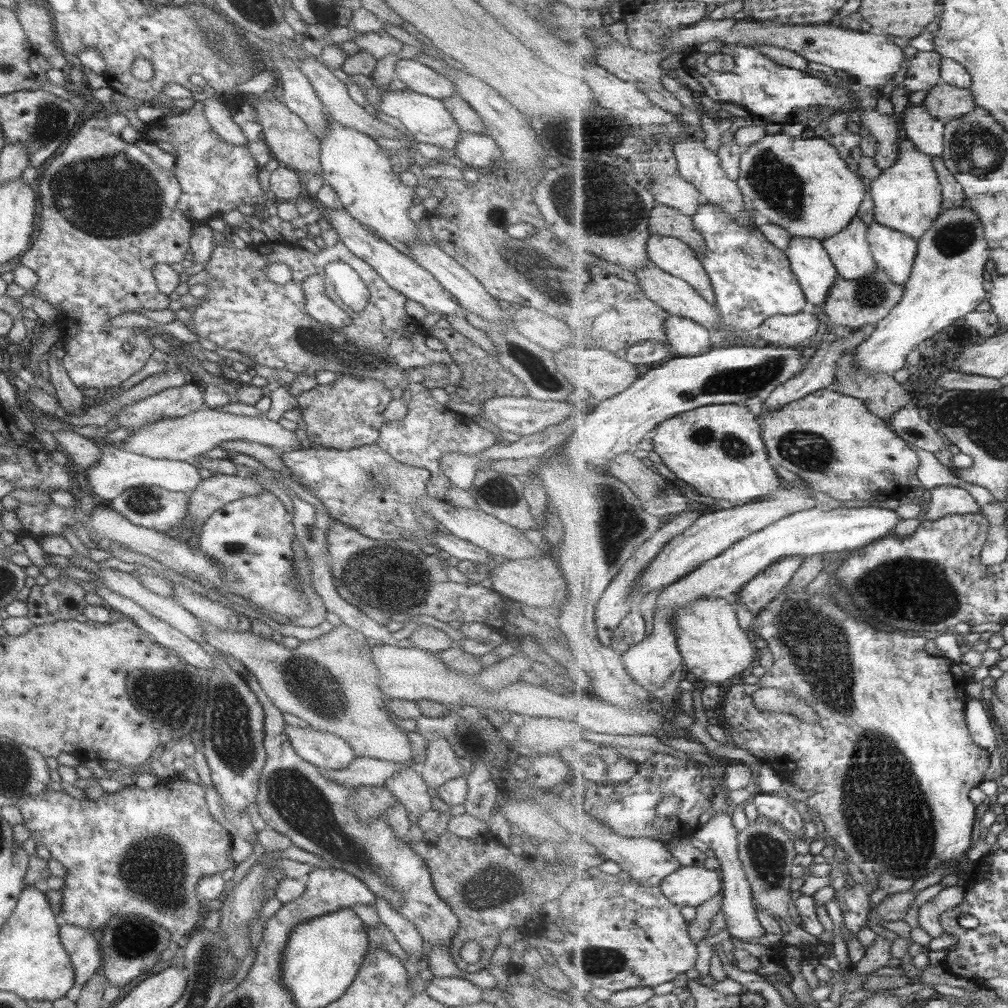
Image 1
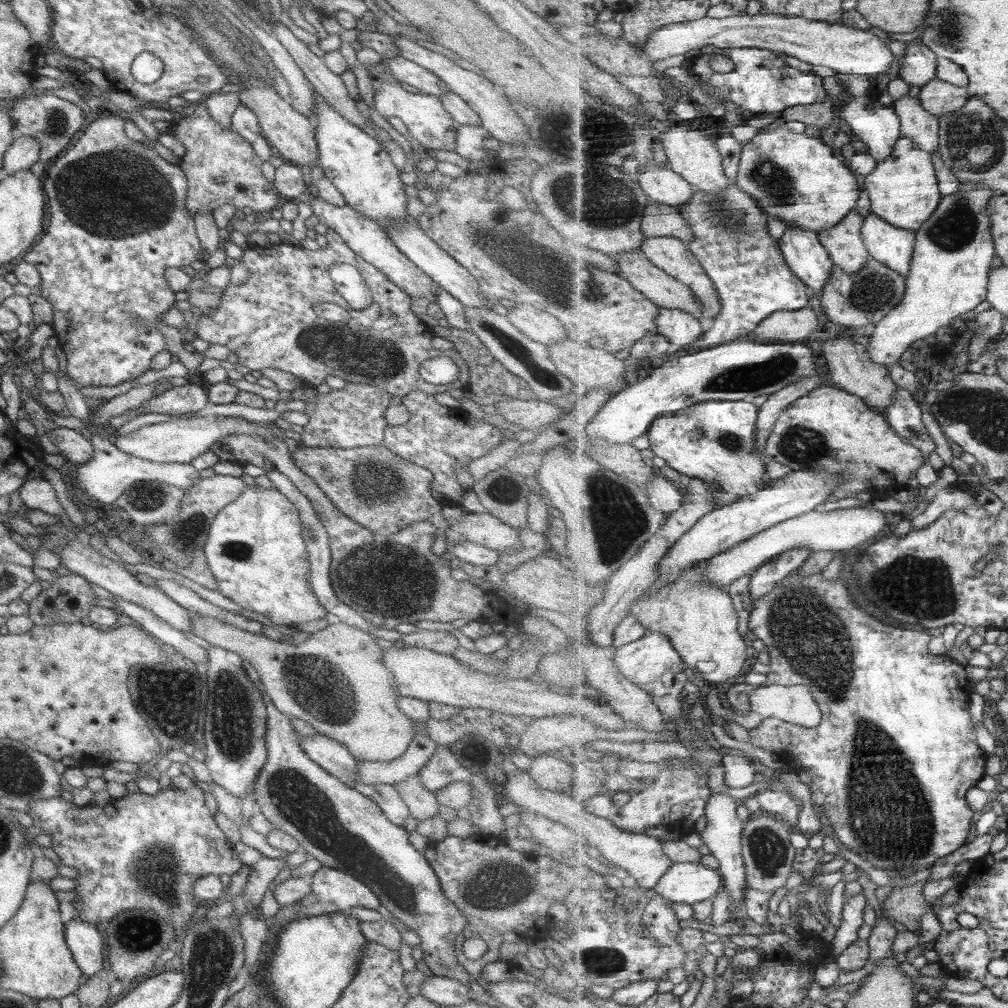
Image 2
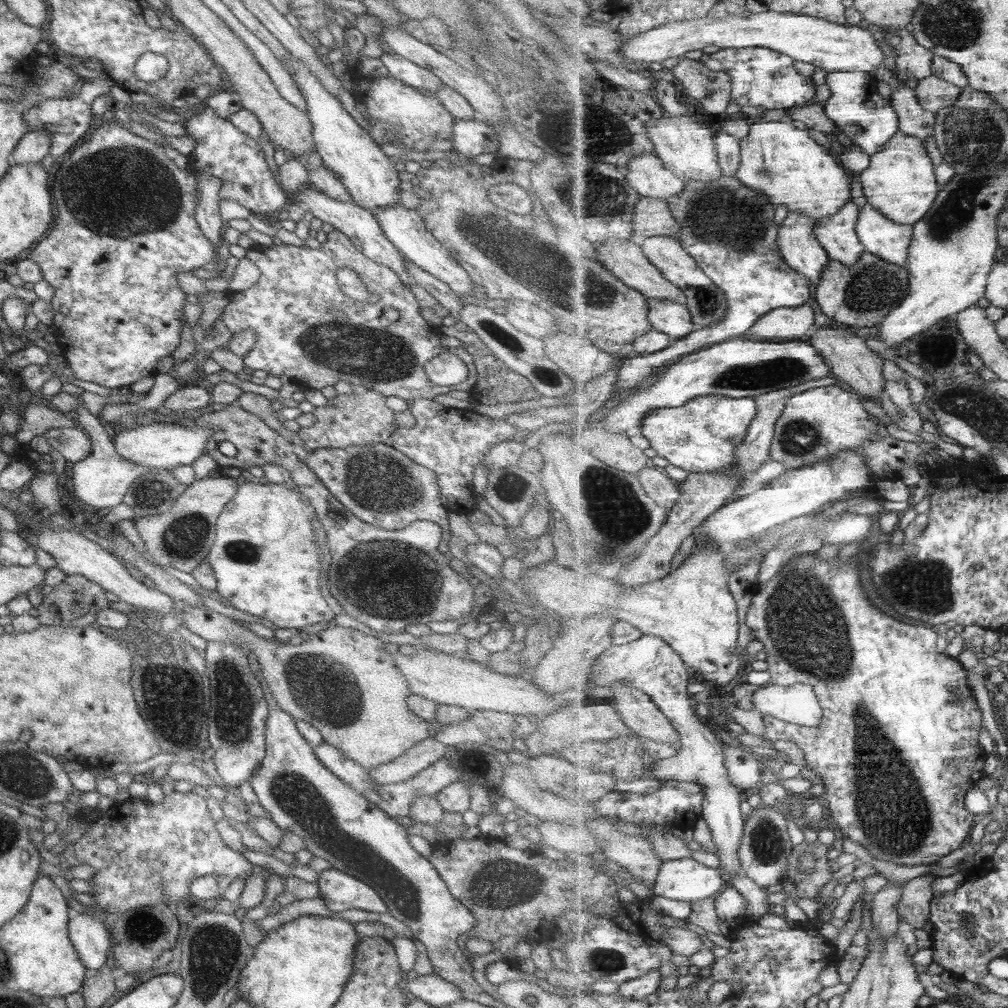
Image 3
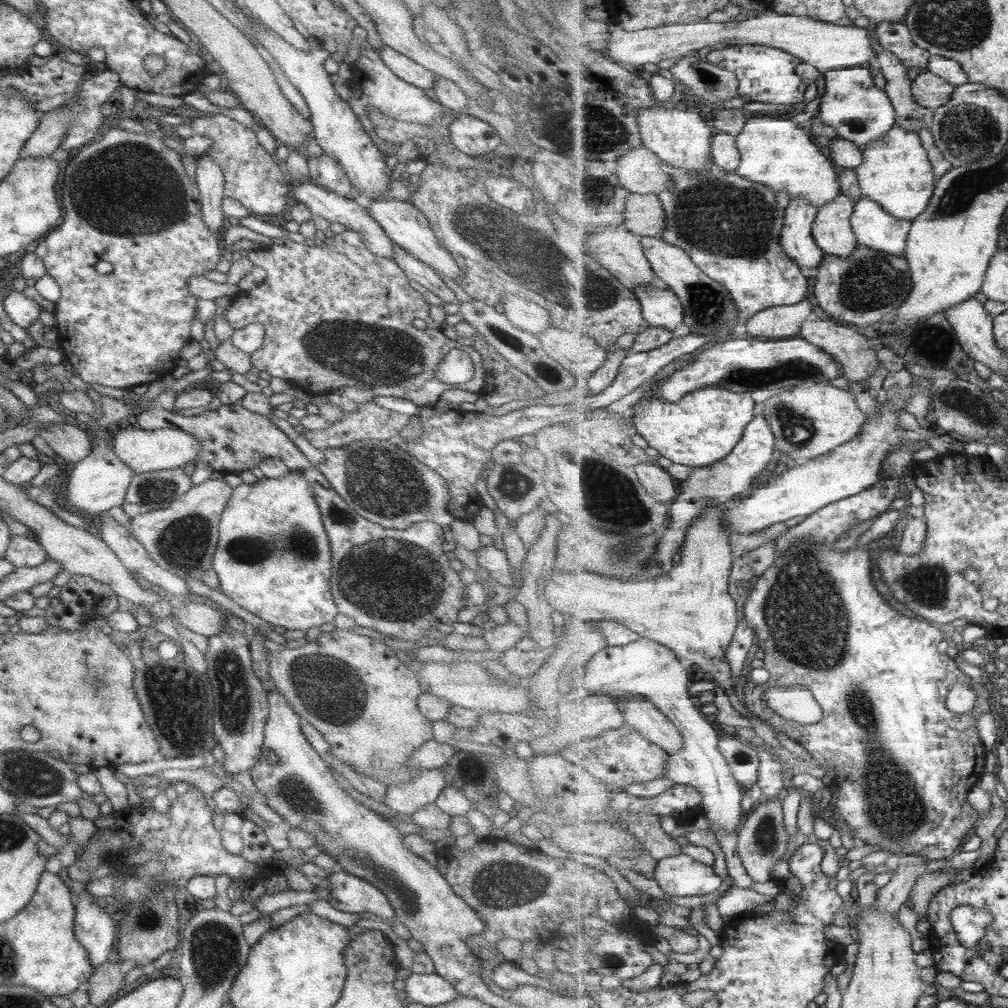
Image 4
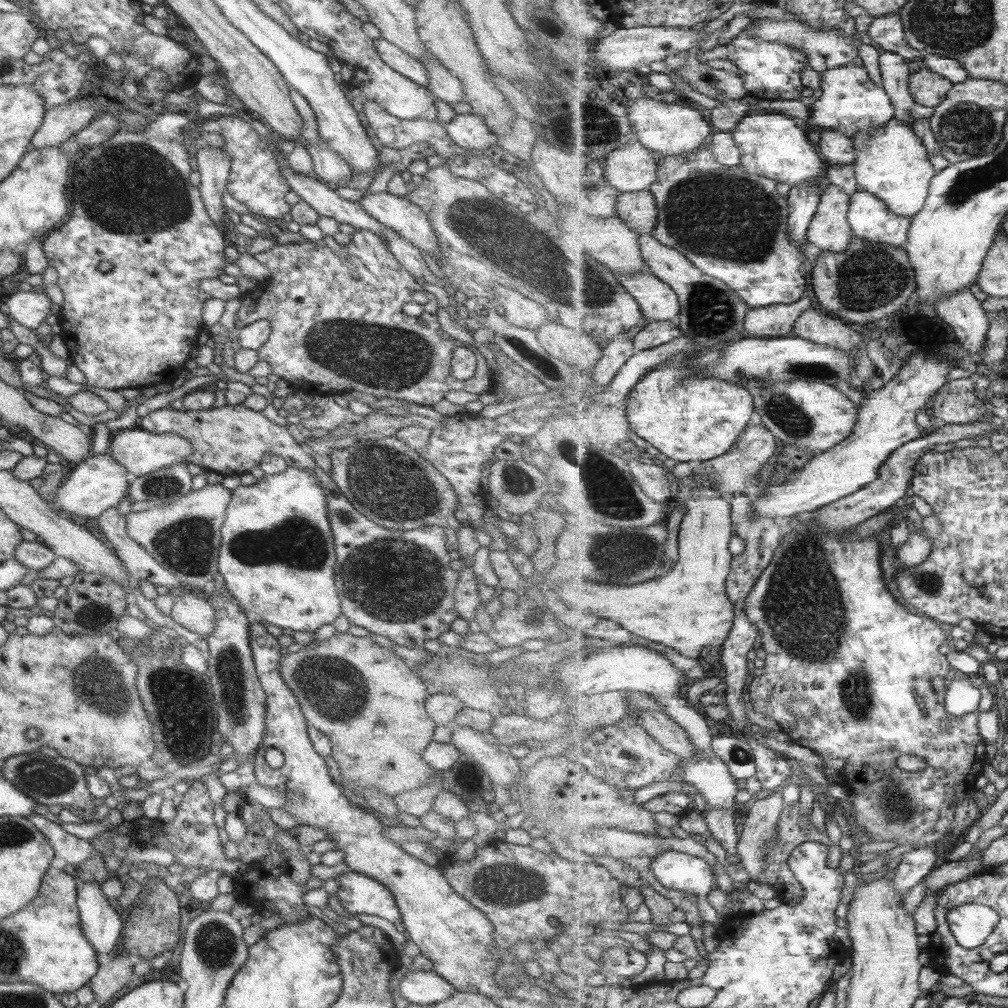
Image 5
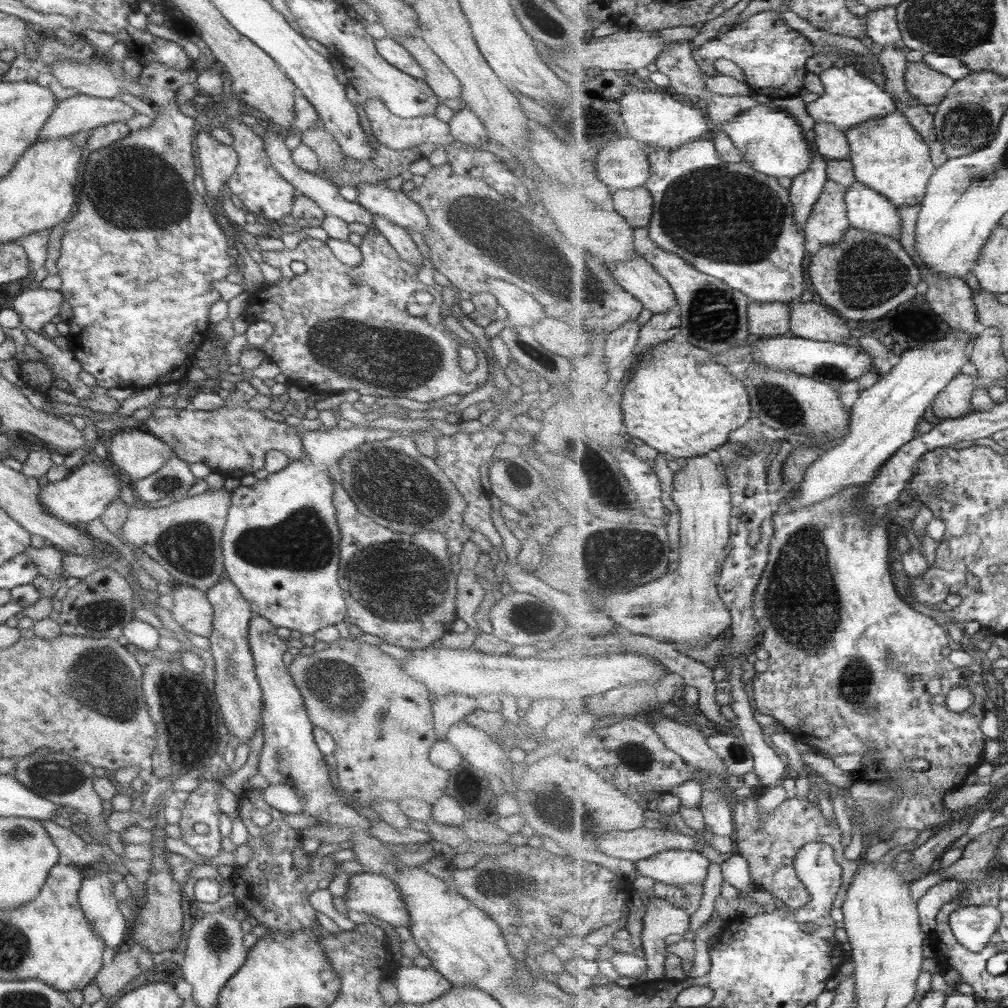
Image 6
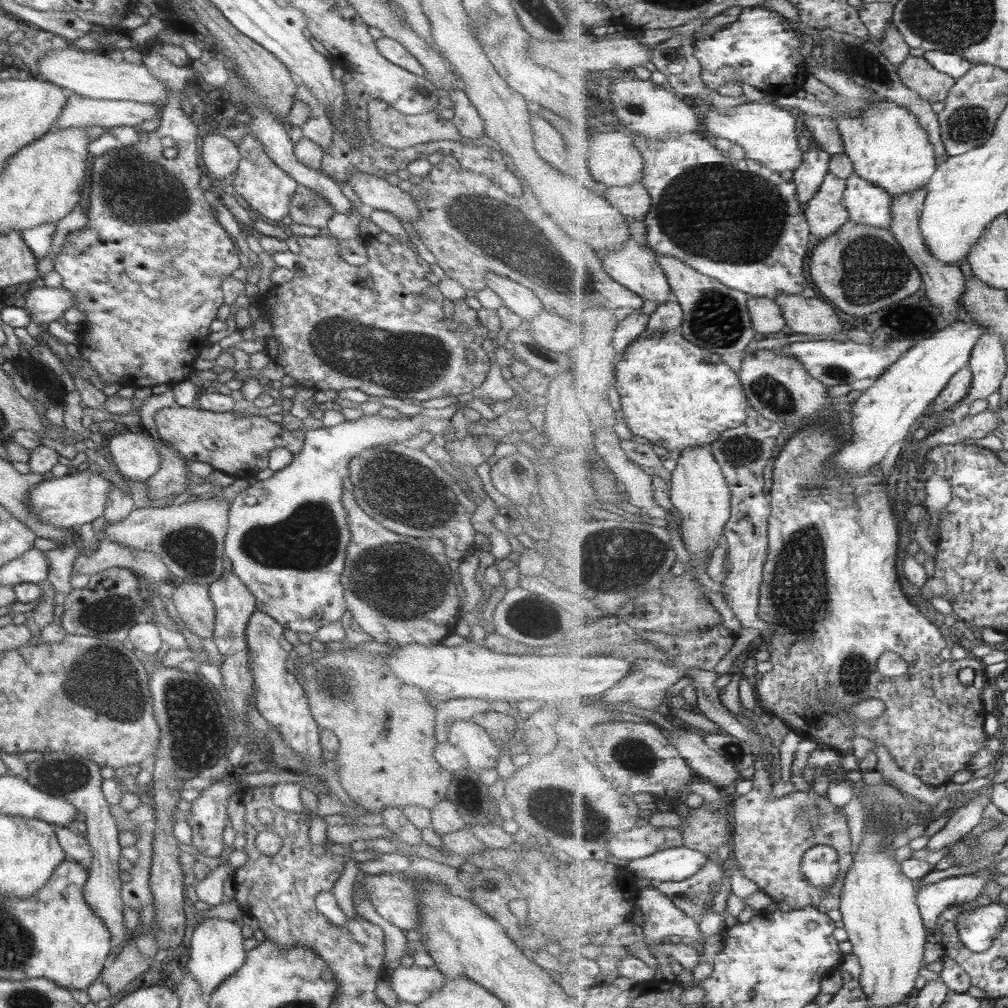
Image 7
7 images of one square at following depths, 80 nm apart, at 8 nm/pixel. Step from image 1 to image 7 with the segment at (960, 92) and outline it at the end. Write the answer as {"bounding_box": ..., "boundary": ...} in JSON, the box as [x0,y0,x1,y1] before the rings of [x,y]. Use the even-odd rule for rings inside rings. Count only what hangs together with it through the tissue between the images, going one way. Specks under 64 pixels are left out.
{"bounding_box":[898,56,956,105],"boundary":[[[910,56],[898,66],[901,80],[928,102],[943,105],[956,78],[937,70],[924,56]]]}

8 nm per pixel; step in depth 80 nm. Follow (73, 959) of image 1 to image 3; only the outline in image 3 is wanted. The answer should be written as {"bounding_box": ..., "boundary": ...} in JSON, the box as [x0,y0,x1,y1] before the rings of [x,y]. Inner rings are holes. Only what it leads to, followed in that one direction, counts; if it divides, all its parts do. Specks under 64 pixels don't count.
{"bounding_box":[67,914,110,973],"boundary":[[[77,914],[69,918],[67,934],[88,973],[109,962],[110,934],[97,916]]]}

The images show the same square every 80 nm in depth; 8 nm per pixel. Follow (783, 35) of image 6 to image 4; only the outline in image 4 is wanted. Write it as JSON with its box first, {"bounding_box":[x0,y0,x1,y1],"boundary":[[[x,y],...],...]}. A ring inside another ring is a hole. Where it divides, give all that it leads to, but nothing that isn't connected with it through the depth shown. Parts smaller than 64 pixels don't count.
{"bounding_box":[706,44,807,104],"boundary":[[[756,44],[727,46],[721,50],[712,50],[706,55],[711,64],[735,72],[739,77],[739,96],[746,102],[770,102],[773,104],[799,104],[805,98],[807,83],[798,73],[802,58],[775,48]]]}

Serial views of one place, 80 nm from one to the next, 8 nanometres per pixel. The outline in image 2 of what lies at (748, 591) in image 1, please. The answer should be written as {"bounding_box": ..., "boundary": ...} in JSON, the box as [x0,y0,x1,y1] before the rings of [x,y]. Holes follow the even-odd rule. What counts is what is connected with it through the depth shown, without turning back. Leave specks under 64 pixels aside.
{"bounding_box":[750,548,813,602],"boundary":[[[798,548],[782,552],[774,556],[765,565],[761,565],[753,574],[750,583],[751,596],[754,602],[762,596],[769,594],[777,583],[783,582],[789,574],[799,571],[807,562],[813,550],[810,548]]]}

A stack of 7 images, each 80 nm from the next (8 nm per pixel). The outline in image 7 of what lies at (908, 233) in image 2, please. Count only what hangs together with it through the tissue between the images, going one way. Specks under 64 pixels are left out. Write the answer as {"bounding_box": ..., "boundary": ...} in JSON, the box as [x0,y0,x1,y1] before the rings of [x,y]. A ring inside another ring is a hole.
{"bounding_box":[844,173,893,229],"boundary":[[[853,173],[848,178],[844,202],[851,220],[890,229],[893,196],[883,187]]]}

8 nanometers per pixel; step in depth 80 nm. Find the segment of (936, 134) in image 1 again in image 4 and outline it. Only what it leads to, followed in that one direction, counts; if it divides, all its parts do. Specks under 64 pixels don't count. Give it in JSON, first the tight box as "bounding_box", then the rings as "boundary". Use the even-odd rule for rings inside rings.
{"bounding_box":[877,49,934,133],"boundary":[[[883,49],[883,52],[879,52],[877,56],[879,57],[879,64],[881,64],[881,70],[883,70],[884,77],[886,78],[885,87],[887,95],[891,98],[893,106],[896,108],[897,124],[904,129],[912,130],[916,133],[921,129],[930,128],[930,124],[934,121],[934,110],[921,106],[913,97],[913,81],[909,80],[909,76],[907,76],[908,68],[890,50]]]}

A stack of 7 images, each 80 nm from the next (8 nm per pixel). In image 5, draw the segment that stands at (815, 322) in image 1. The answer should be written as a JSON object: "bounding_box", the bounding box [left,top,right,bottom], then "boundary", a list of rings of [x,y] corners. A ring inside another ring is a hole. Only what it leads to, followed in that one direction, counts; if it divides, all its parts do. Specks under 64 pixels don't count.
{"bounding_box":[744,298,813,338],"boundary":[[[801,298],[793,304],[765,306],[749,310],[744,329],[755,338],[787,338],[794,335],[795,324],[803,312],[811,310],[813,300]]]}

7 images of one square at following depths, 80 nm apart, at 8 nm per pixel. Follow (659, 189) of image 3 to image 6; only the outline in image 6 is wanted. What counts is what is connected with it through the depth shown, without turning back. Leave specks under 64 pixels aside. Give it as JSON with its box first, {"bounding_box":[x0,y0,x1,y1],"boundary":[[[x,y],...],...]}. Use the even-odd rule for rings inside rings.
{"bounding_box":[594,134,651,191],"boundary":[[[629,134],[605,143],[594,158],[599,180],[613,191],[645,187],[651,176],[646,145]]]}

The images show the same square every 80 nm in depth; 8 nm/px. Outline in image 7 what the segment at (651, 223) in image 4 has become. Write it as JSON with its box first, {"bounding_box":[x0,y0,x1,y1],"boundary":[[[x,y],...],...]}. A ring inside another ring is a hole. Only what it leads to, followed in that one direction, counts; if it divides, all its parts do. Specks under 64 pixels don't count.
{"bounding_box":[604,181,652,221],"boundary":[[[641,181],[629,186],[607,187],[604,197],[625,216],[636,221],[643,221],[652,207],[652,196]]]}

